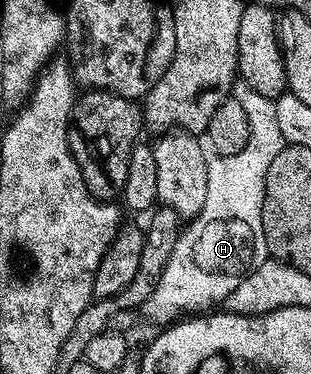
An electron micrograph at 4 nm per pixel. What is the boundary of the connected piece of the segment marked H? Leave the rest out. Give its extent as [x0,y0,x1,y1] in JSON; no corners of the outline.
[141,81,285,325]

